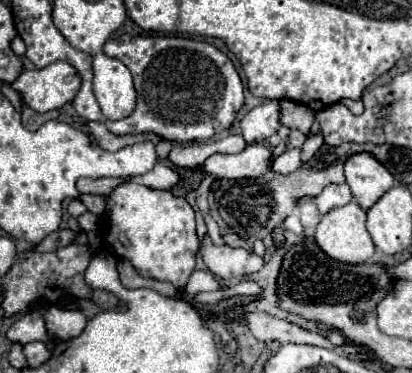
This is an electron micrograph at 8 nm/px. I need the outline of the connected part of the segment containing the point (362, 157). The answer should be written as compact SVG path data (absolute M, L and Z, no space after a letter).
M370 153L352 155L346 161L344 173L354 201L364 211L368 211L394 185L394 177L388 173L388 169Z

